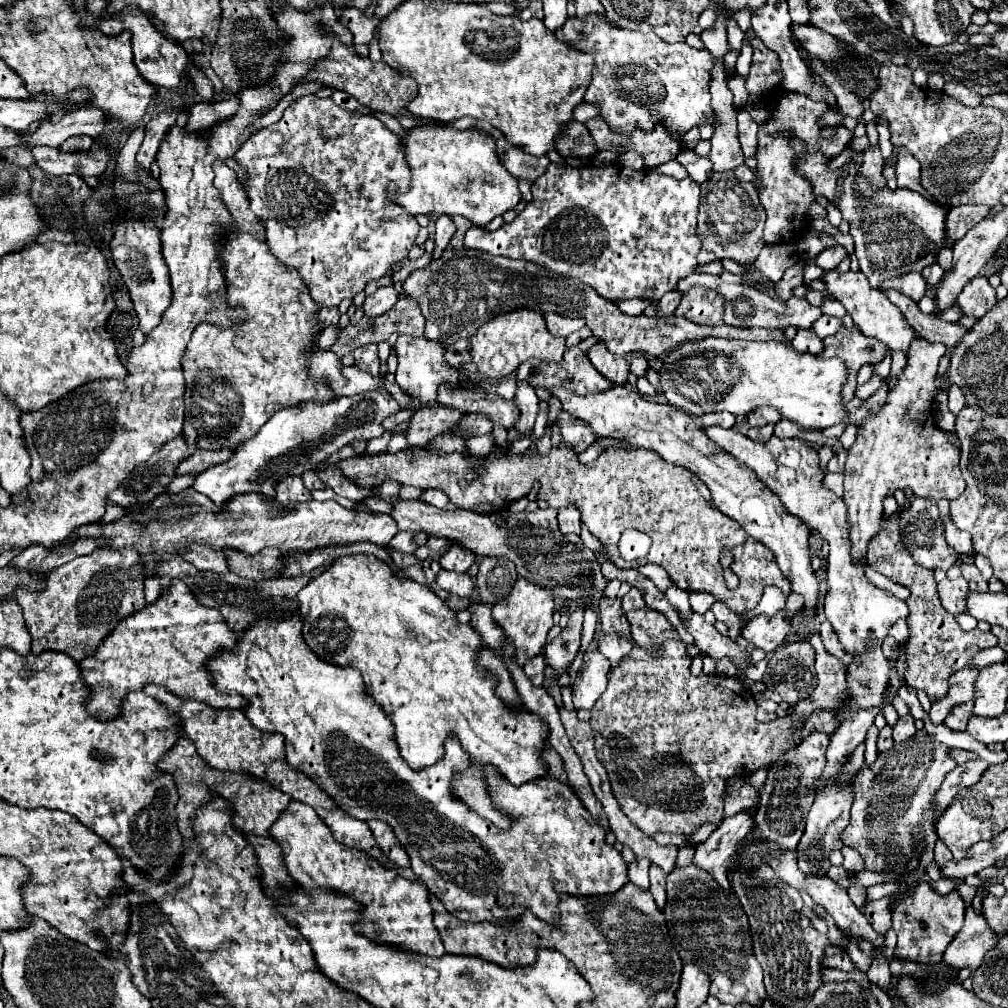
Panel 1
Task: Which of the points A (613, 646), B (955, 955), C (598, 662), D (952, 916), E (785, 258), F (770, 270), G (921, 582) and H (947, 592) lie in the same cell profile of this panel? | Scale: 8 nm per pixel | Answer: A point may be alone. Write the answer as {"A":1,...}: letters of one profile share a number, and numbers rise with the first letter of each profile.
{"A":1,"B":2,"C":3,"D":4,"E":5,"F":5,"G":6,"H":7}

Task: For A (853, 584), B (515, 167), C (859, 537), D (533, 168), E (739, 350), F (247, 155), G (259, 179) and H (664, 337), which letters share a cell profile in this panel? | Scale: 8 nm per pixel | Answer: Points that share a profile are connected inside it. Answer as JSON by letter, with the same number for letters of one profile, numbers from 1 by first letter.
{"A":1,"B":2,"C":3,"D":2,"E":4,"F":5,"G":5,"H":6}

